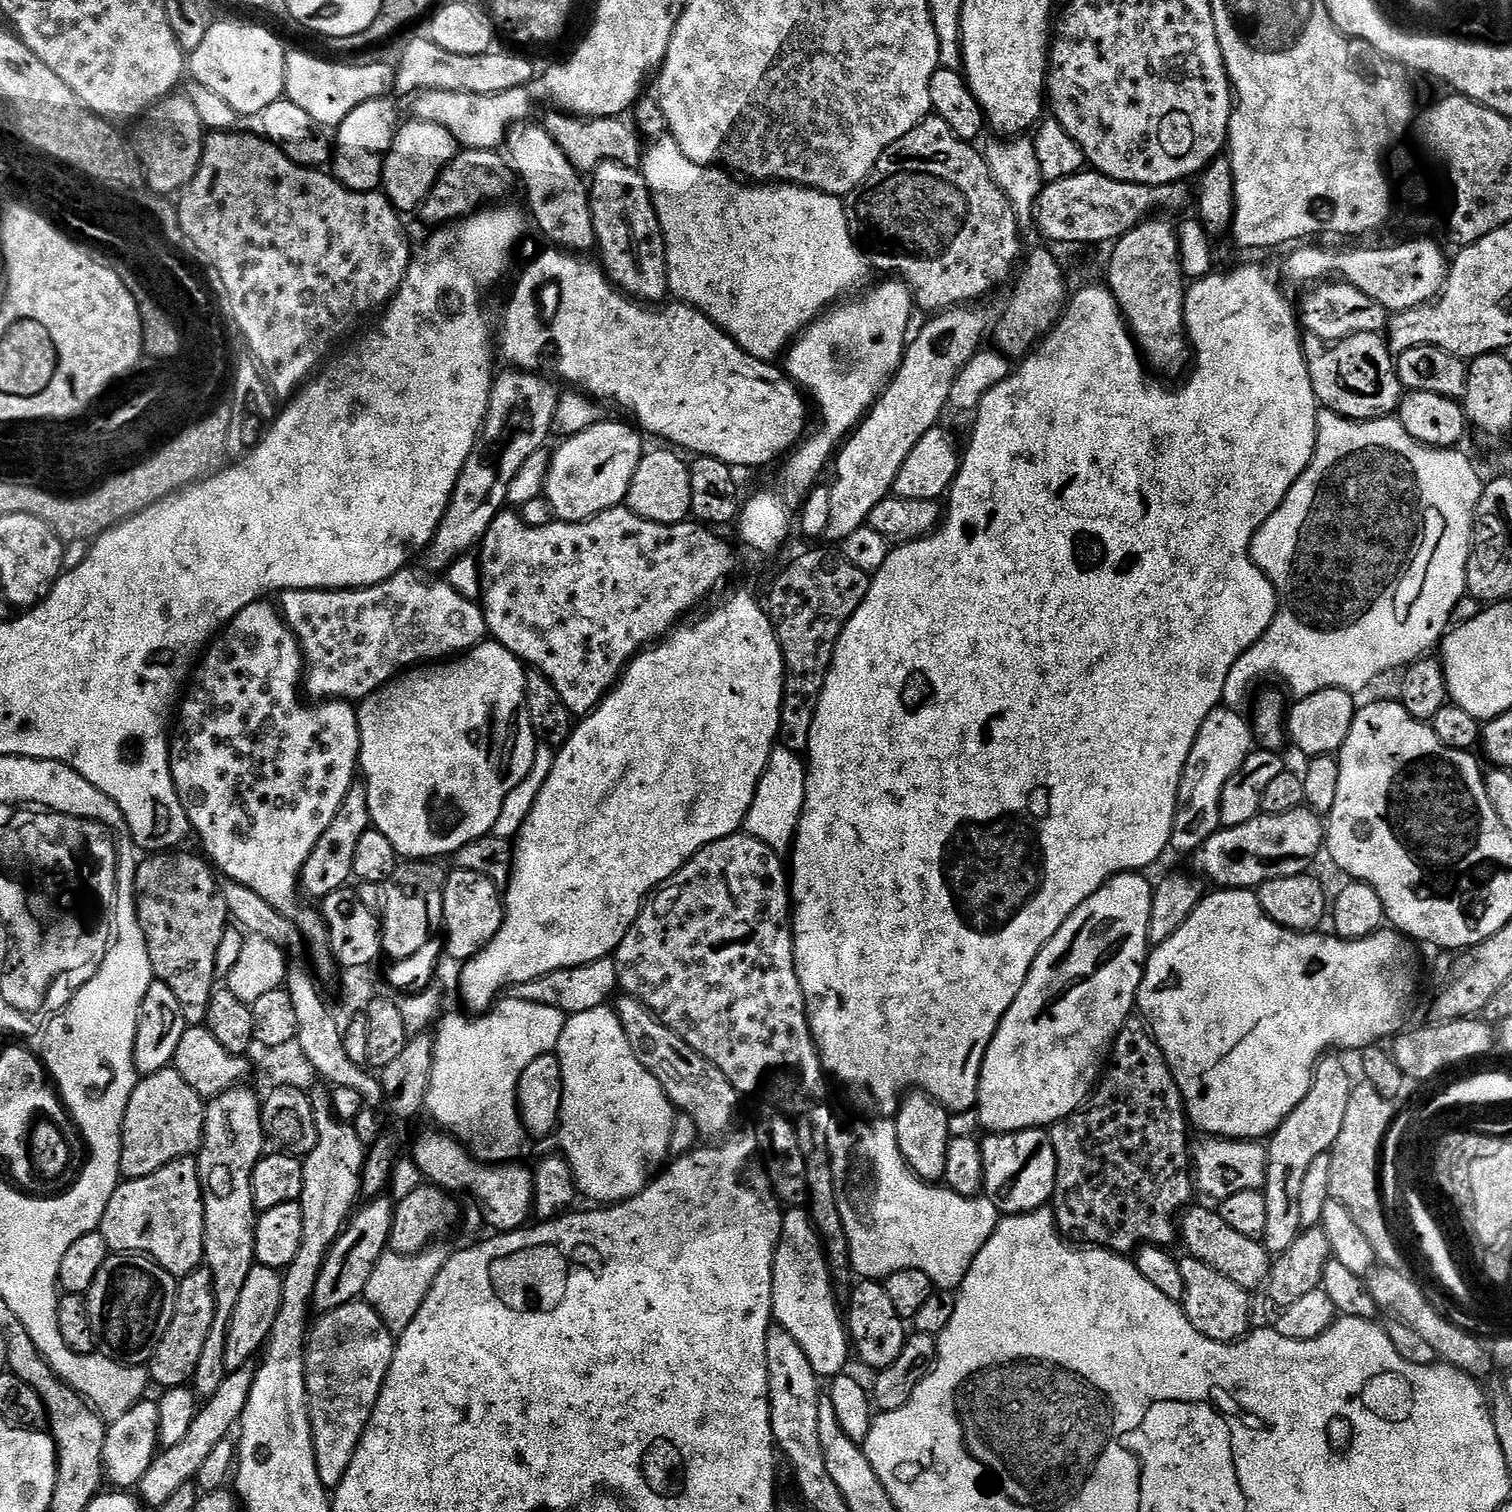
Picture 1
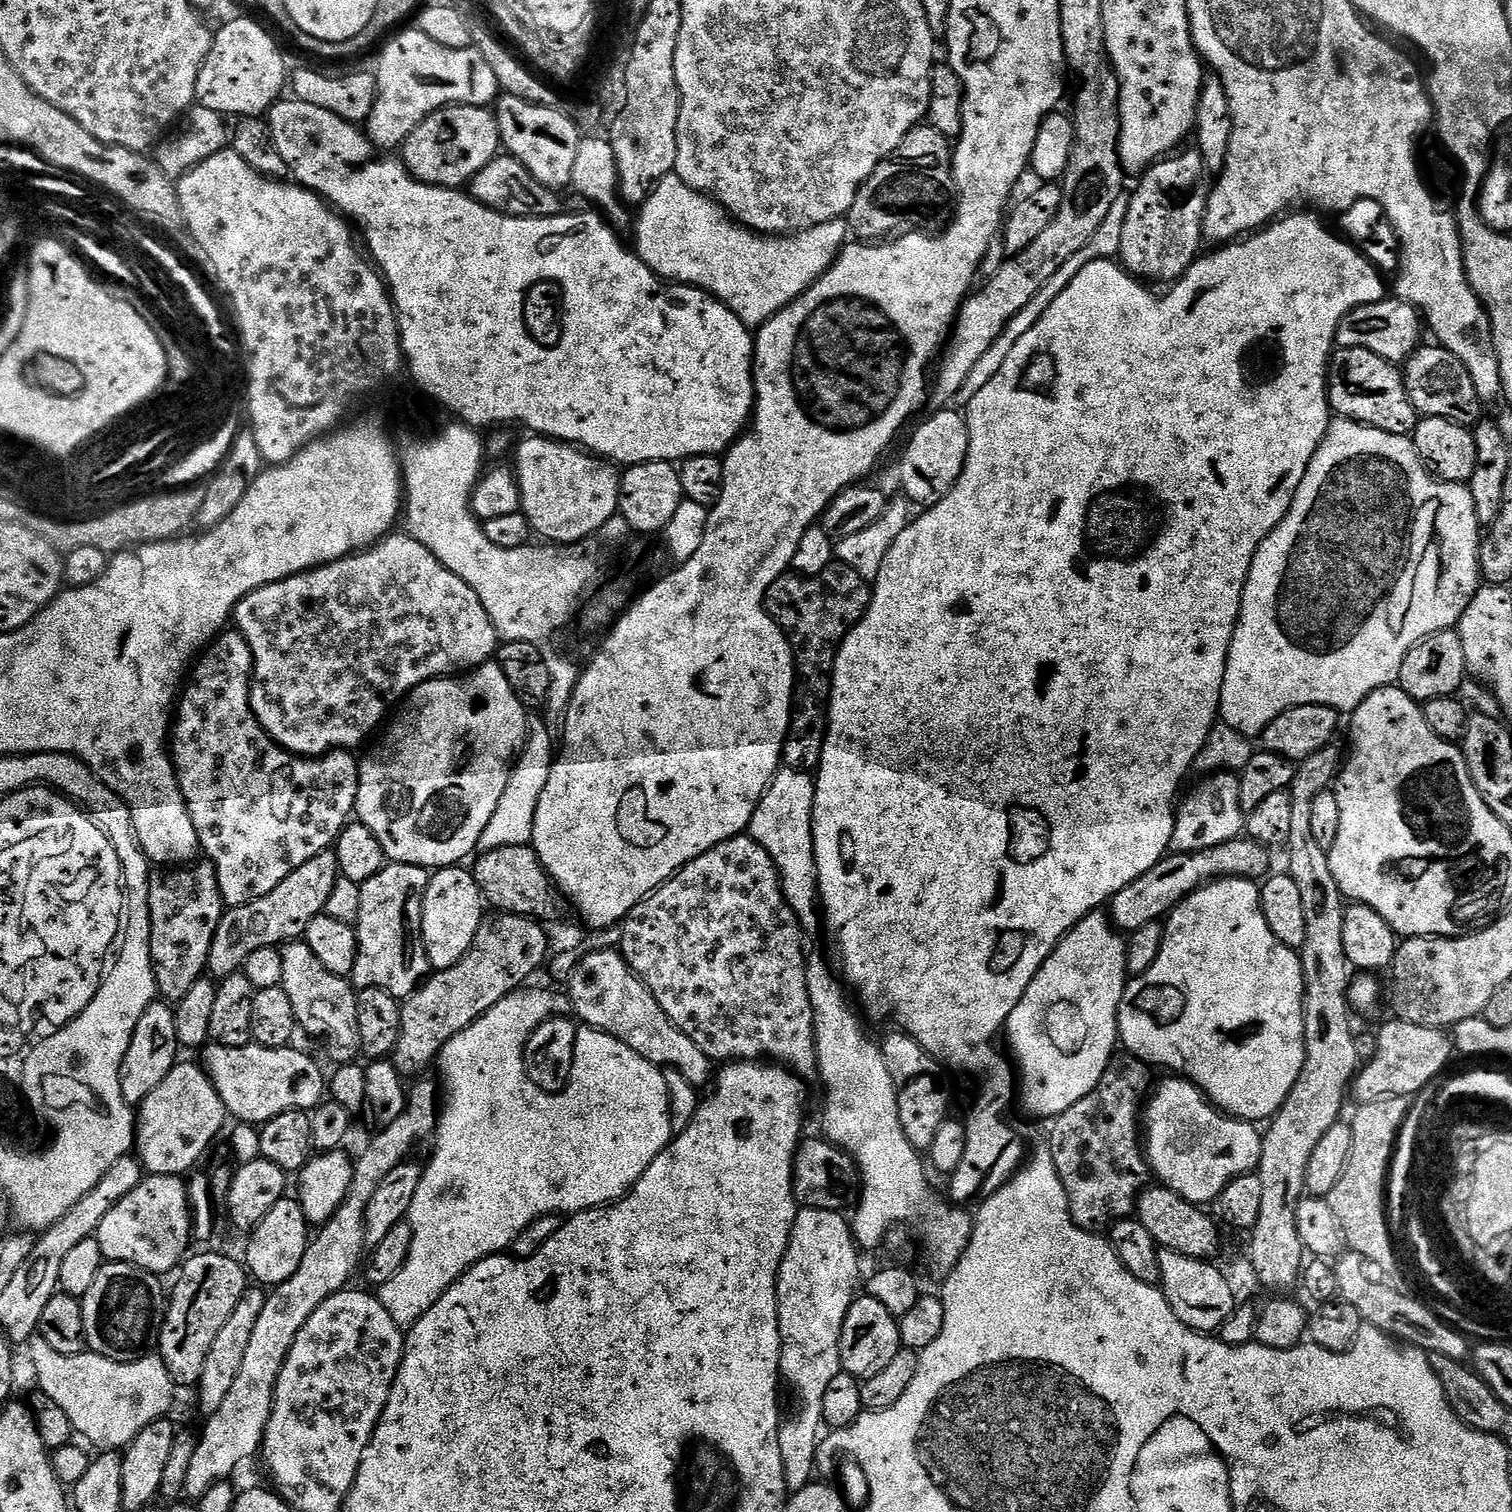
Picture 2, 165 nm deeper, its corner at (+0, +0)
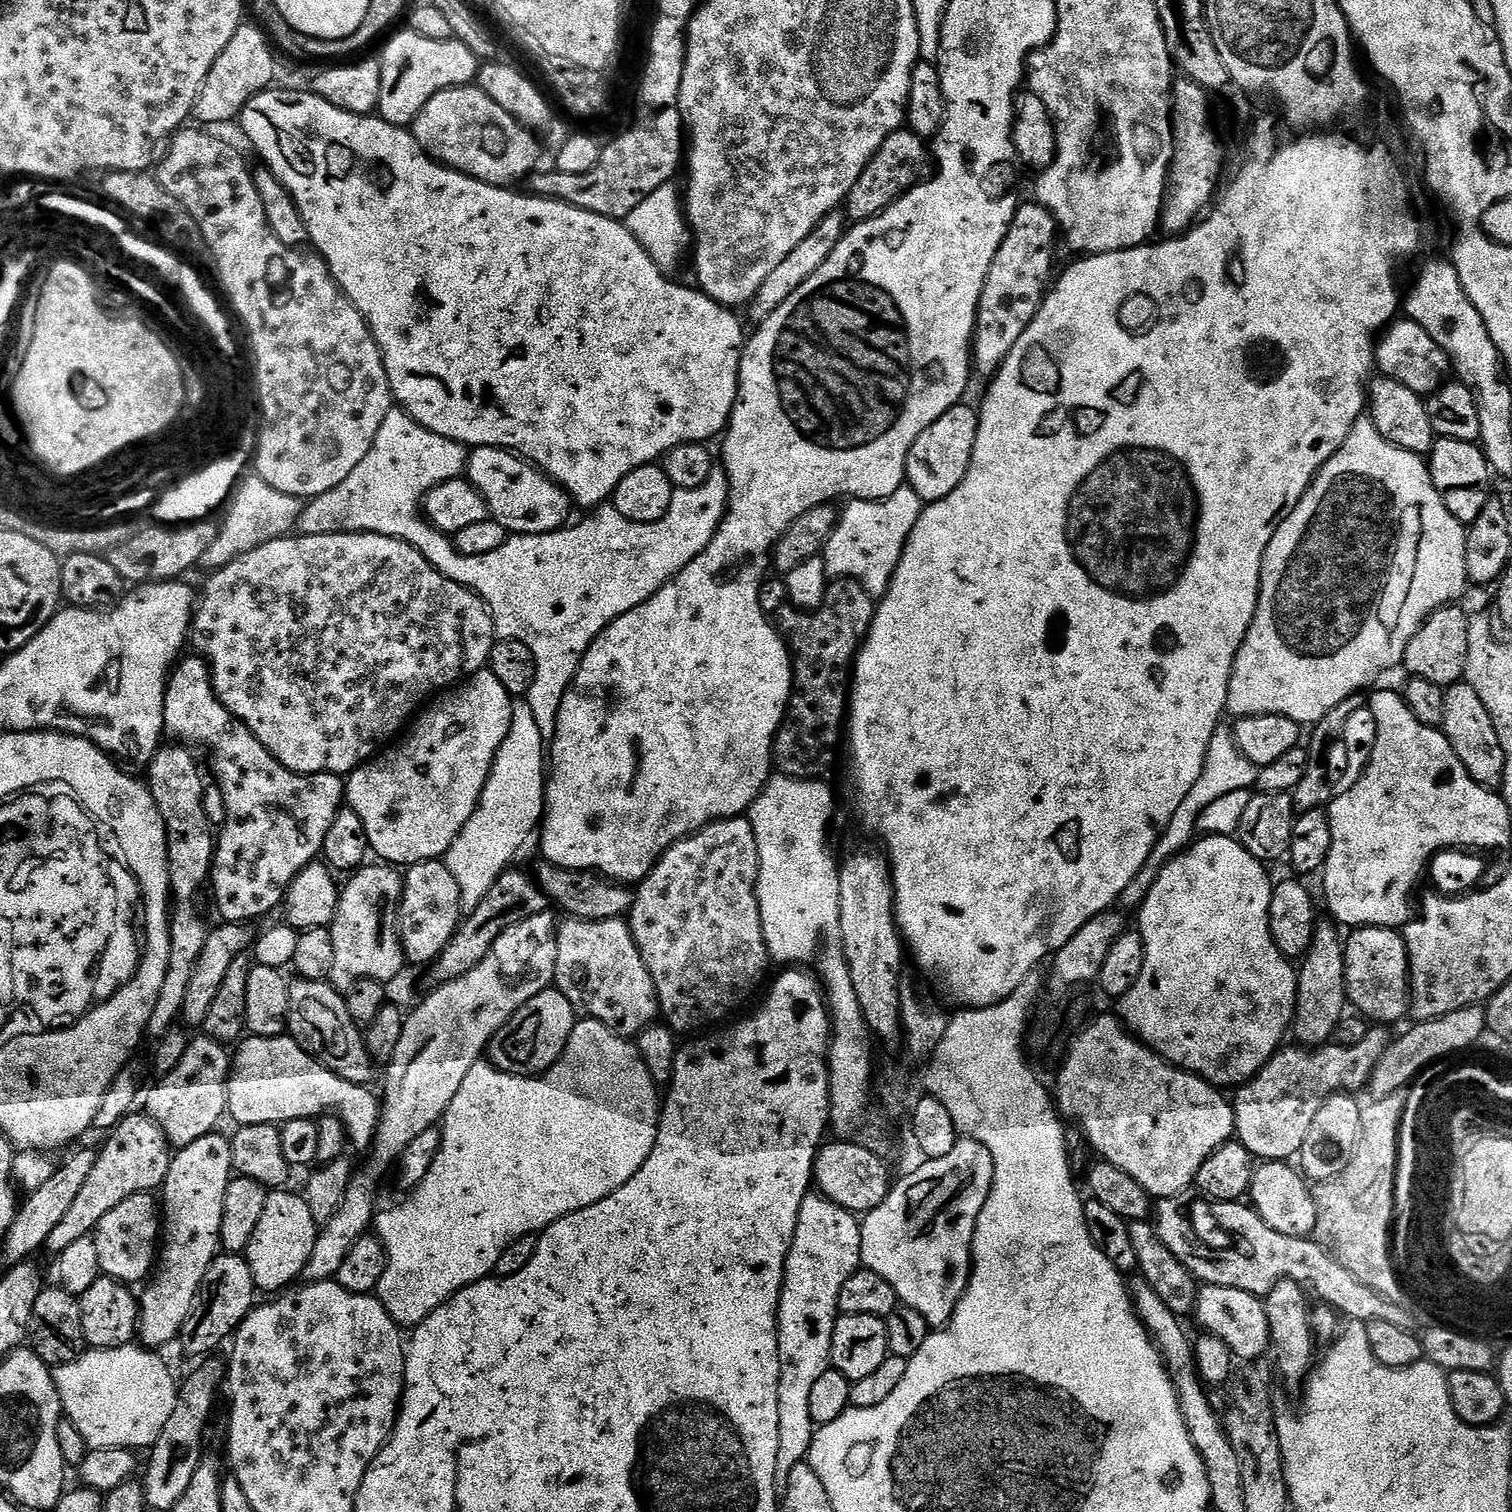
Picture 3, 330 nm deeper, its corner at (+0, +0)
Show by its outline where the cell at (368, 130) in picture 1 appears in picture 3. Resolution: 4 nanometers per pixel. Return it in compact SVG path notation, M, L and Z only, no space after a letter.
M411 30L398 33L385 46L384 53L379 53L378 59L382 74L378 115L381 120L401 126L411 125L422 110L422 106L426 106L426 102L430 102L430 98L434 98L434 94L447 88L462 88L471 85L475 81L478 71L478 59L462 42L456 39L431 40L430 38L422 38L422 34Z

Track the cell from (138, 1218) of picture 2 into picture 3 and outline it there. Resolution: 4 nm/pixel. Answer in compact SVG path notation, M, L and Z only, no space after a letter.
M143 1192L126 1198L126 1202L118 1202L118 1206L114 1206L114 1210L110 1210L96 1227L94 1239L103 1275L129 1286L136 1286L139 1280L147 1281L153 1275L158 1245L162 1240L162 1208L157 1197Z

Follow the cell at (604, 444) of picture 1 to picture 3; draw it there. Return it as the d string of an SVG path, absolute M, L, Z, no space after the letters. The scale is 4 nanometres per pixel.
M473 448L466 465L466 479L484 495L491 519L507 528L509 533L521 536L537 536L558 532L569 523L568 515L574 509L574 501L556 481L544 475L535 464L519 457L506 448Z

